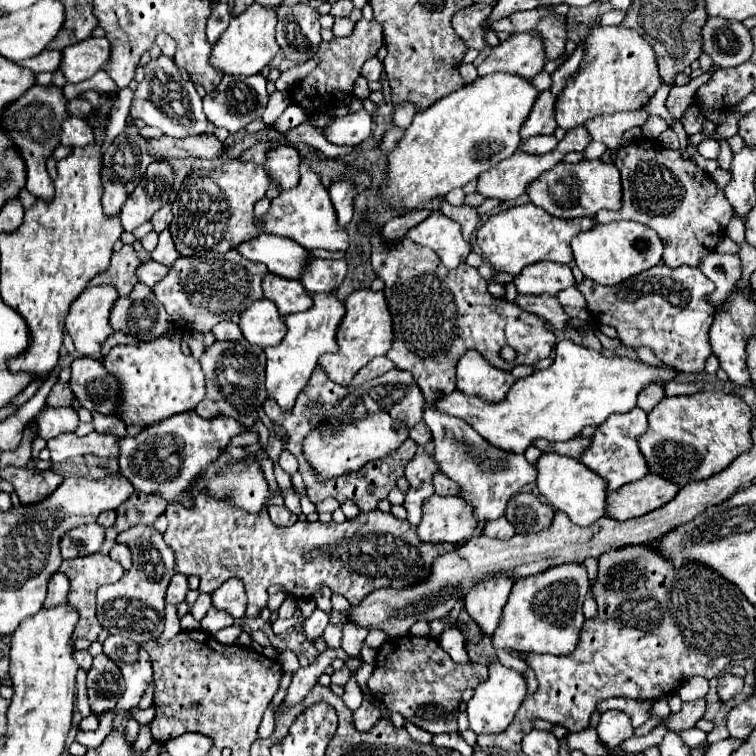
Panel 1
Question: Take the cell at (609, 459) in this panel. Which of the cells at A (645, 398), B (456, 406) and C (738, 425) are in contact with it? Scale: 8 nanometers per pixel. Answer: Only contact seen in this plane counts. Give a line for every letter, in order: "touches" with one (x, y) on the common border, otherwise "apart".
A: touches (641, 409)
B: touches (617, 412)
C: touches (638, 444)

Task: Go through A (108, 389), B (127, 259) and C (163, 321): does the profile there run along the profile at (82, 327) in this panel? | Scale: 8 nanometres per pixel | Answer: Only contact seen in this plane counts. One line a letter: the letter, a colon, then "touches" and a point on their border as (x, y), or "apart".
A: touches (86, 356)
B: touches (108, 285)
C: touches (108, 315)

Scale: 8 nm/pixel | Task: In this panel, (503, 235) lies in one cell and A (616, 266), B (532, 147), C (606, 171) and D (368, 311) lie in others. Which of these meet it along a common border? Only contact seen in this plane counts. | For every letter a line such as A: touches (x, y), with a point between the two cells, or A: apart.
A: touches (571, 245)
B: apart
C: touches (553, 214)
D: apart

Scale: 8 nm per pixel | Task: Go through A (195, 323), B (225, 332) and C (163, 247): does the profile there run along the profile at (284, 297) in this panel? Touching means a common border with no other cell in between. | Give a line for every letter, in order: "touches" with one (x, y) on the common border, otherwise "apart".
A: touches (261, 285)
B: apart
C: apart

